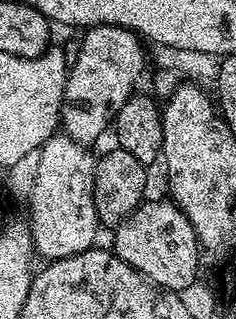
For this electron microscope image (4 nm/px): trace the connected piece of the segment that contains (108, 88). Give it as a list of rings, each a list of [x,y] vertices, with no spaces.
[[[91,26],[82,34],[77,59],[72,59],[65,81],[61,126],[71,140],[93,144],[105,129],[110,129],[119,108],[138,89],[137,81],[145,70],[145,50],[142,39],[122,26]]]

